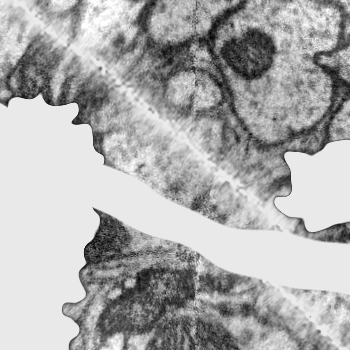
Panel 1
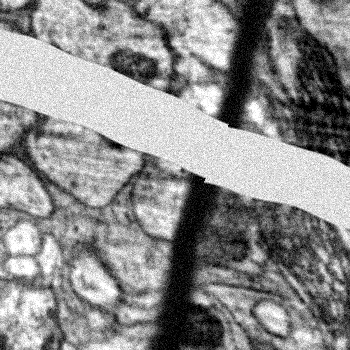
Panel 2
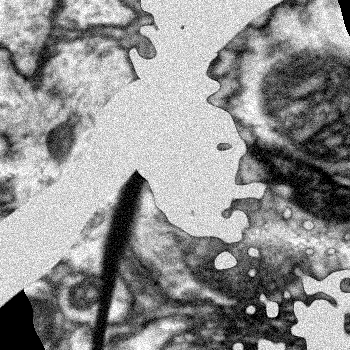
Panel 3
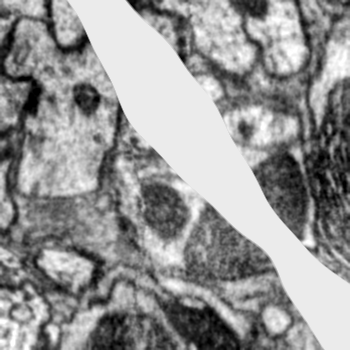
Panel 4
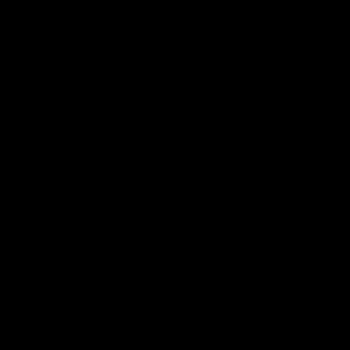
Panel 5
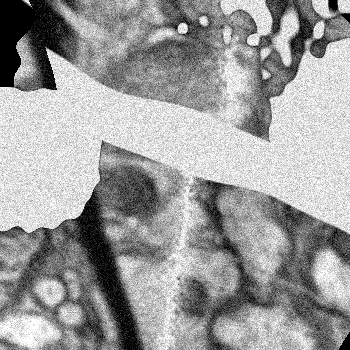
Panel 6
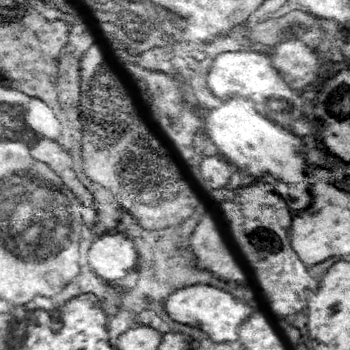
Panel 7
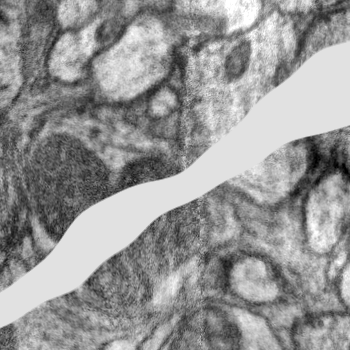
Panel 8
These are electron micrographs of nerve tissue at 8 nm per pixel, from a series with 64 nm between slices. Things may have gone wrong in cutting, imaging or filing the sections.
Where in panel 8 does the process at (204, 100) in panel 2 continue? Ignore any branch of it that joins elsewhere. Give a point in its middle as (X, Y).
(164, 102)

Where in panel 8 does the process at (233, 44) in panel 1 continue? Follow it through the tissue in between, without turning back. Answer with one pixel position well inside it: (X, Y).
(236, 82)

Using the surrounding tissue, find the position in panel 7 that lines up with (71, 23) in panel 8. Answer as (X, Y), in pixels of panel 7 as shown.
(277, 64)

